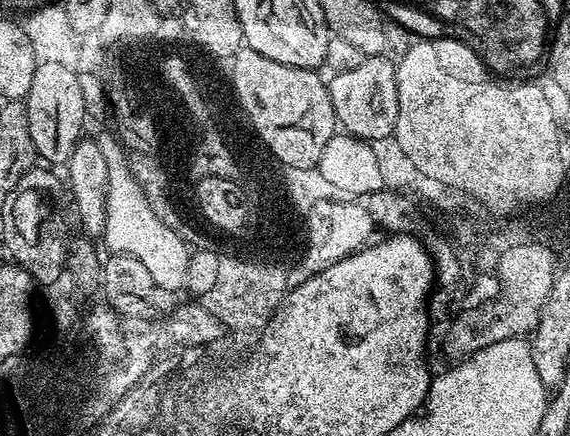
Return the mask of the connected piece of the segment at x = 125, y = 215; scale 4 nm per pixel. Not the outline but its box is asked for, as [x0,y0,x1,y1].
[102,182,189,290]

